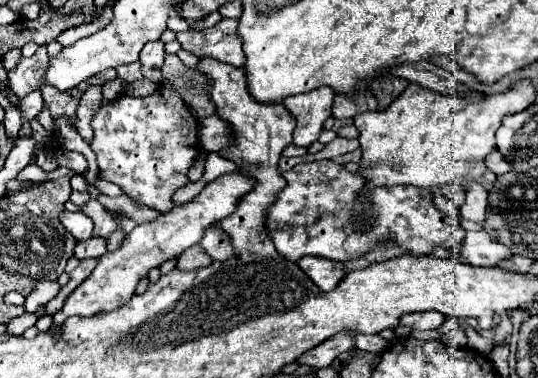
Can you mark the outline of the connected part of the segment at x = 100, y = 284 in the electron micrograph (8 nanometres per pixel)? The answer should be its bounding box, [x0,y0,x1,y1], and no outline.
[54,173,254,327]

